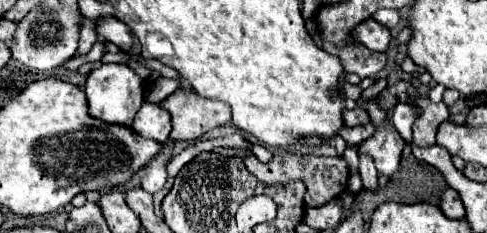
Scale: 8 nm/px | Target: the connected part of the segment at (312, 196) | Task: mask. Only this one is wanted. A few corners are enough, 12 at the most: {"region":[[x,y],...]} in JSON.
{"region":[[276,152],[244,158],[266,184],[306,184],[306,206],[336,200],[348,186],[344,158]]}

